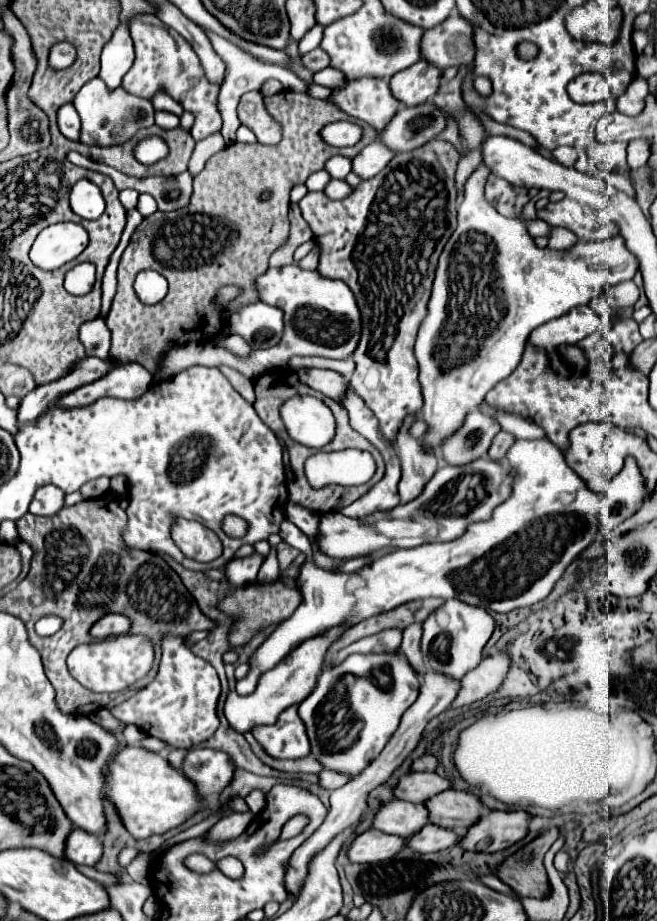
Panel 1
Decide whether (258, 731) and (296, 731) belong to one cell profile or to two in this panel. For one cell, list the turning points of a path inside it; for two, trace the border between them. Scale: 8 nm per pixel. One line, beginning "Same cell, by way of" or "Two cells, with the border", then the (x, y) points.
Same cell, by way of (276, 733)

